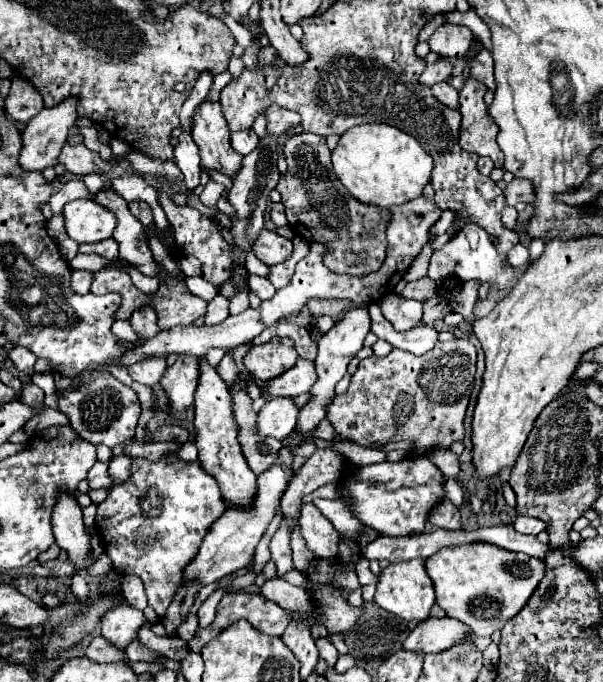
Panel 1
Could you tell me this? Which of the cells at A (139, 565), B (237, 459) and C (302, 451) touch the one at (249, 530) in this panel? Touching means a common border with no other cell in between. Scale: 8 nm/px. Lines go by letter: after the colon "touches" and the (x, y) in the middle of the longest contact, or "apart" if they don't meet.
A: touches (200, 545)
B: touches (252, 499)
C: touches (292, 460)

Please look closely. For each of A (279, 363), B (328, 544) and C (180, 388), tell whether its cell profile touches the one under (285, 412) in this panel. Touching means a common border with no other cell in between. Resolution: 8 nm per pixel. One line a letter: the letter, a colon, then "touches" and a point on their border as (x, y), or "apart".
A: apart
B: apart
C: apart

